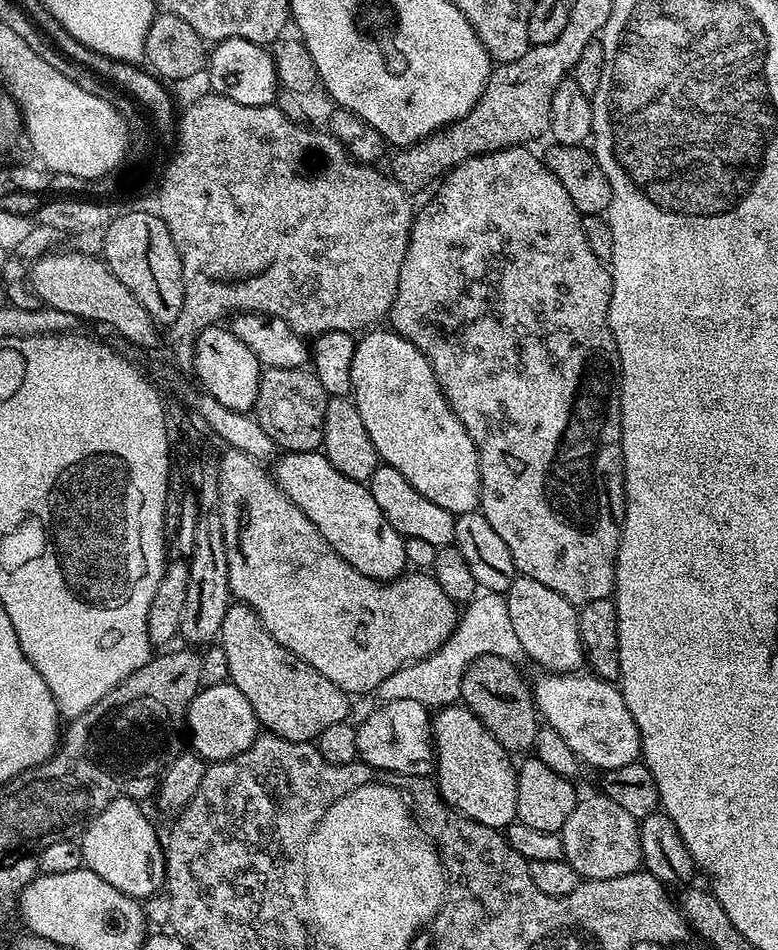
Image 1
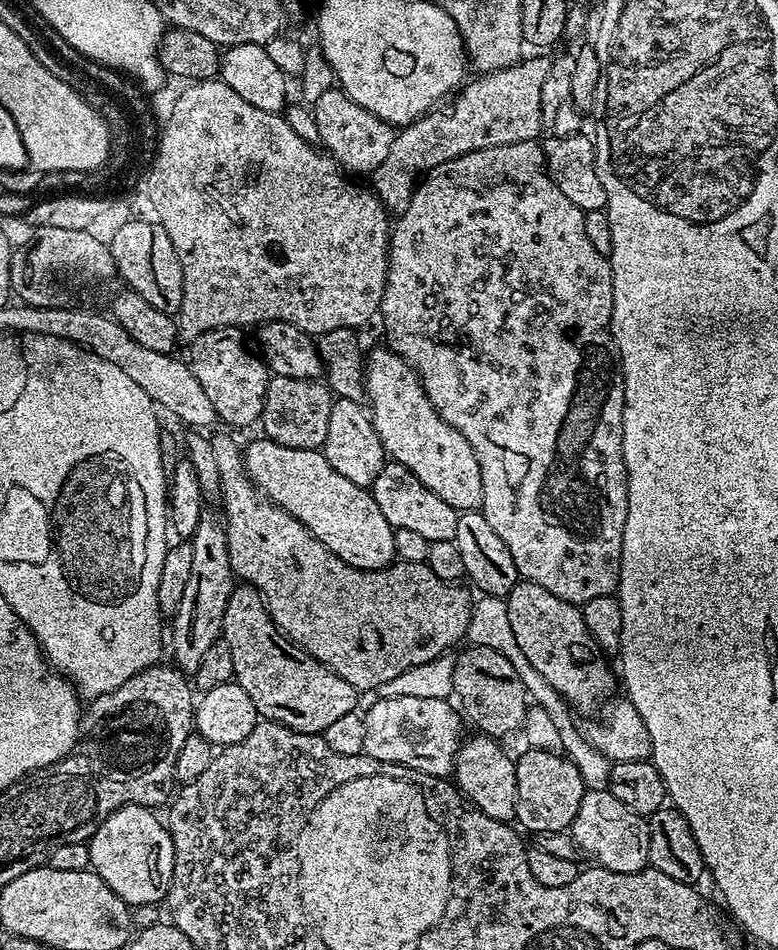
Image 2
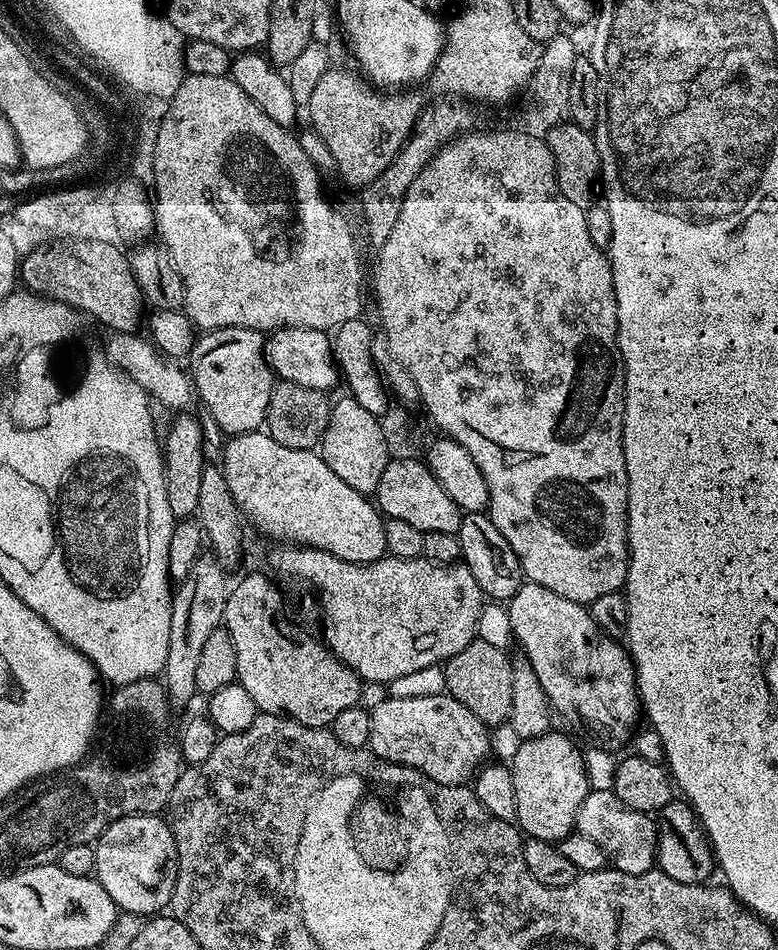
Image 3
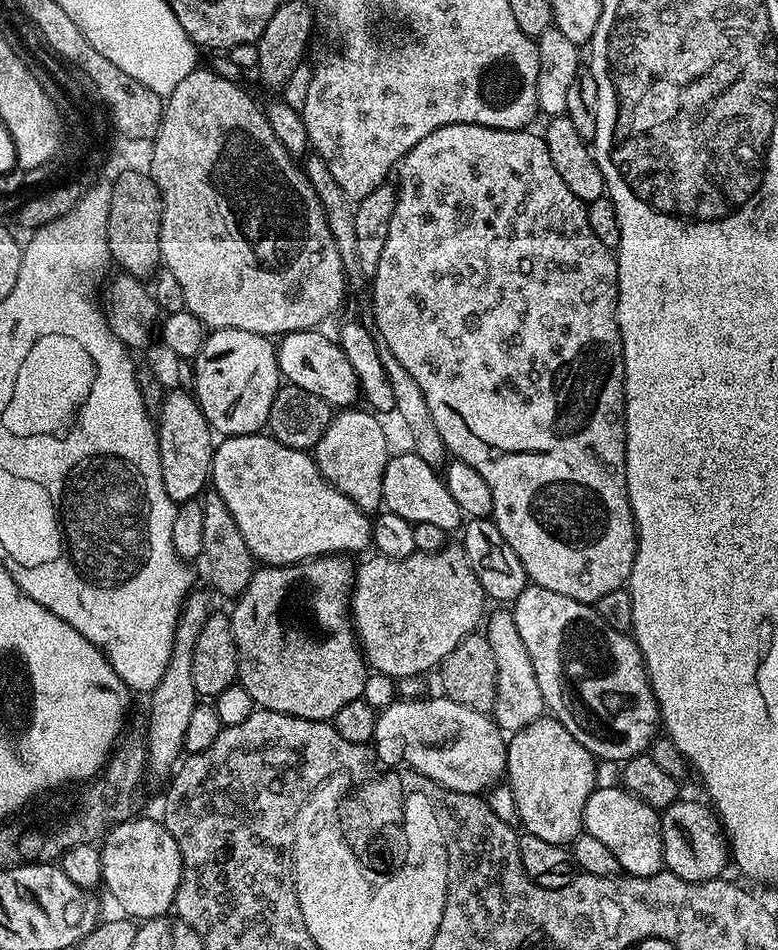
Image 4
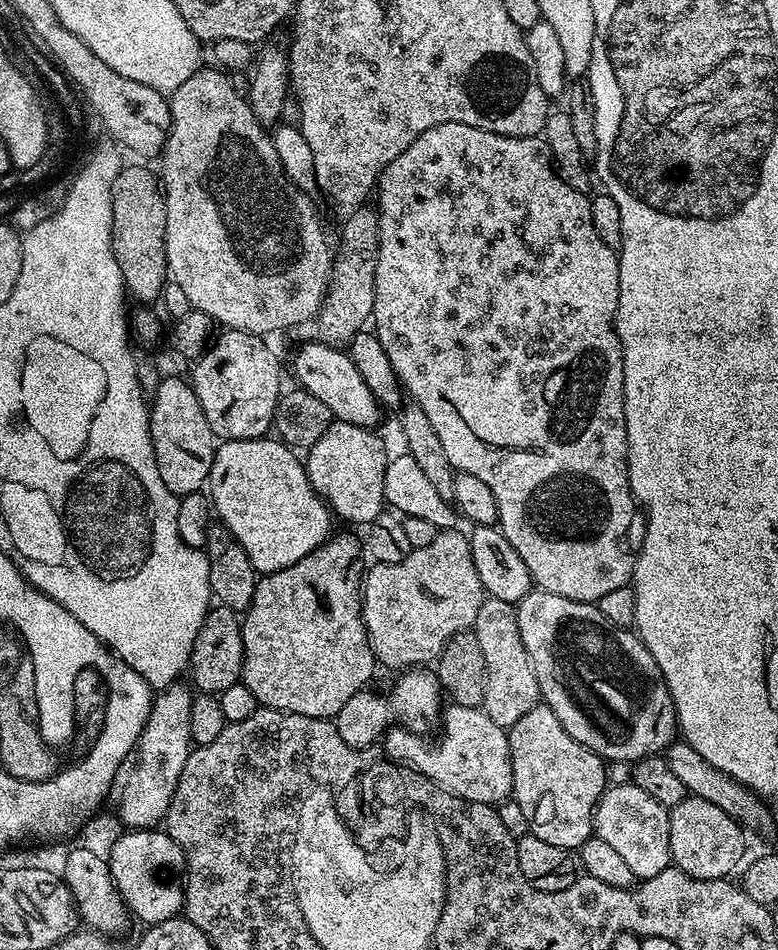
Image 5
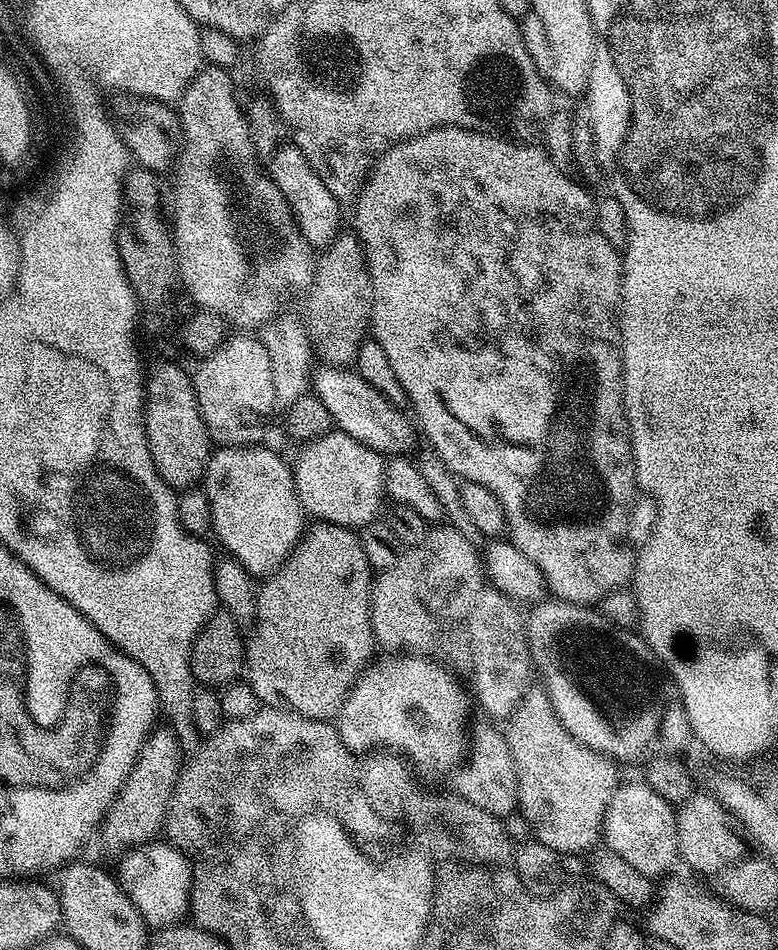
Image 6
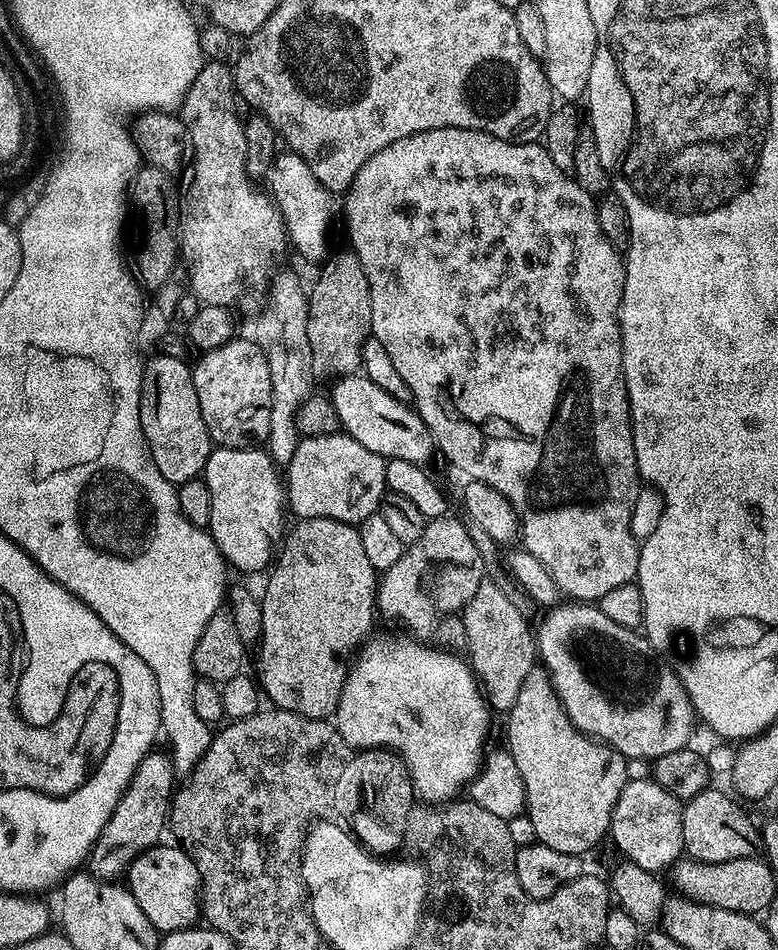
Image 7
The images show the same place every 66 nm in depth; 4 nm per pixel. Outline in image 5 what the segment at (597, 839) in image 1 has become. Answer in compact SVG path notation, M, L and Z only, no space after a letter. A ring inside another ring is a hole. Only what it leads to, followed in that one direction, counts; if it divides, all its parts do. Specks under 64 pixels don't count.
M634 783L614 784L605 787L604 793L600 795L600 801L596 803L596 811L592 814L594 834L598 838L603 838L622 857L626 866L634 870L637 881L643 882L654 878L654 874L662 874L662 870L666 870L672 864L670 826L668 825L669 809L654 802L654 798L646 794L646 790L638 790L638 786Z

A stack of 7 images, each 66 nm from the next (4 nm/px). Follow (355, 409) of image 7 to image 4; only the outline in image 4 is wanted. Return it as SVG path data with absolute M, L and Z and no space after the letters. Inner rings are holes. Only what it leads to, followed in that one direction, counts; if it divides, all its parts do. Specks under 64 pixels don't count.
M320 330L286 332L279 337L275 350L281 377L302 390L310 390L310 394L318 394L318 398L331 404L333 409L351 408L360 396L360 383L339 343L322 333Z

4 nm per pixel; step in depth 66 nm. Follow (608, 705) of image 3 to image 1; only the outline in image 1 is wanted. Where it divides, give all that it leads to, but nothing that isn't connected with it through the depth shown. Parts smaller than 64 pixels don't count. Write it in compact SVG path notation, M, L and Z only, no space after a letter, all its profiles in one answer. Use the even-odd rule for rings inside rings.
M517 575L506 593L510 623L514 625L514 634L522 642L525 657L541 664L541 669L552 674L576 674L585 667L586 653L580 637L580 617L577 609L562 594L534 582L534 578Z

